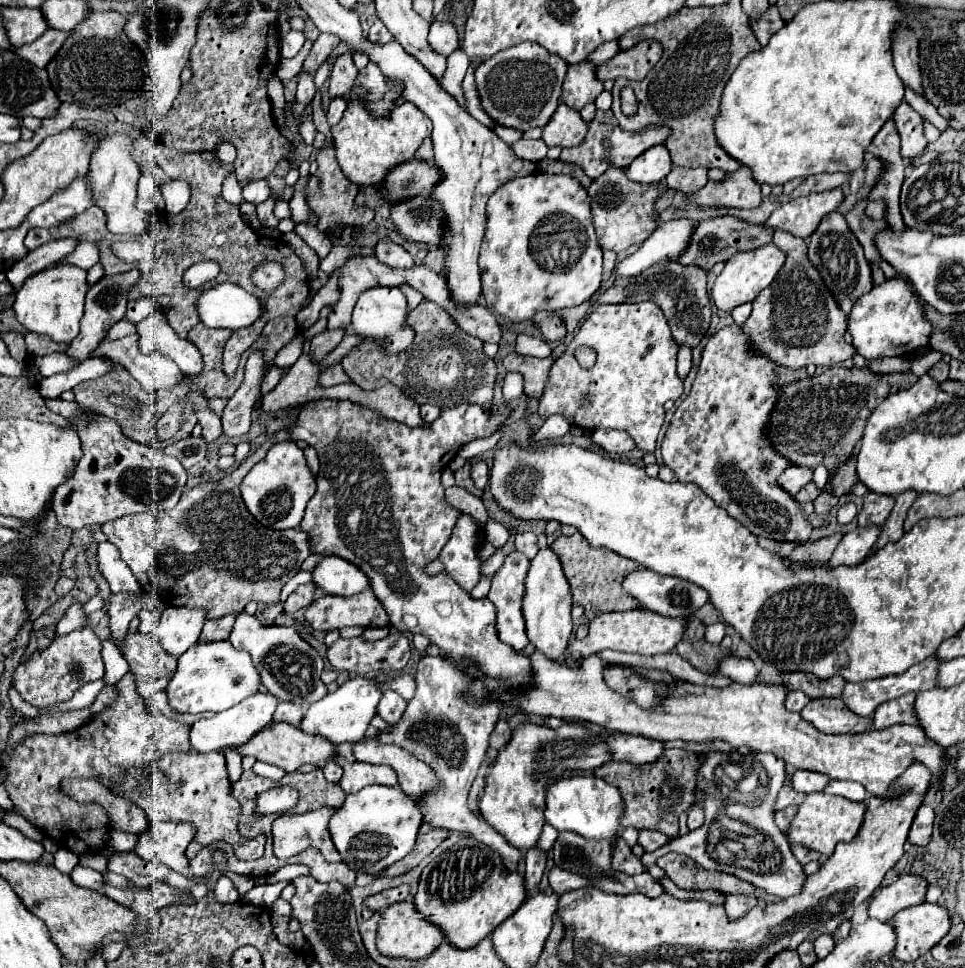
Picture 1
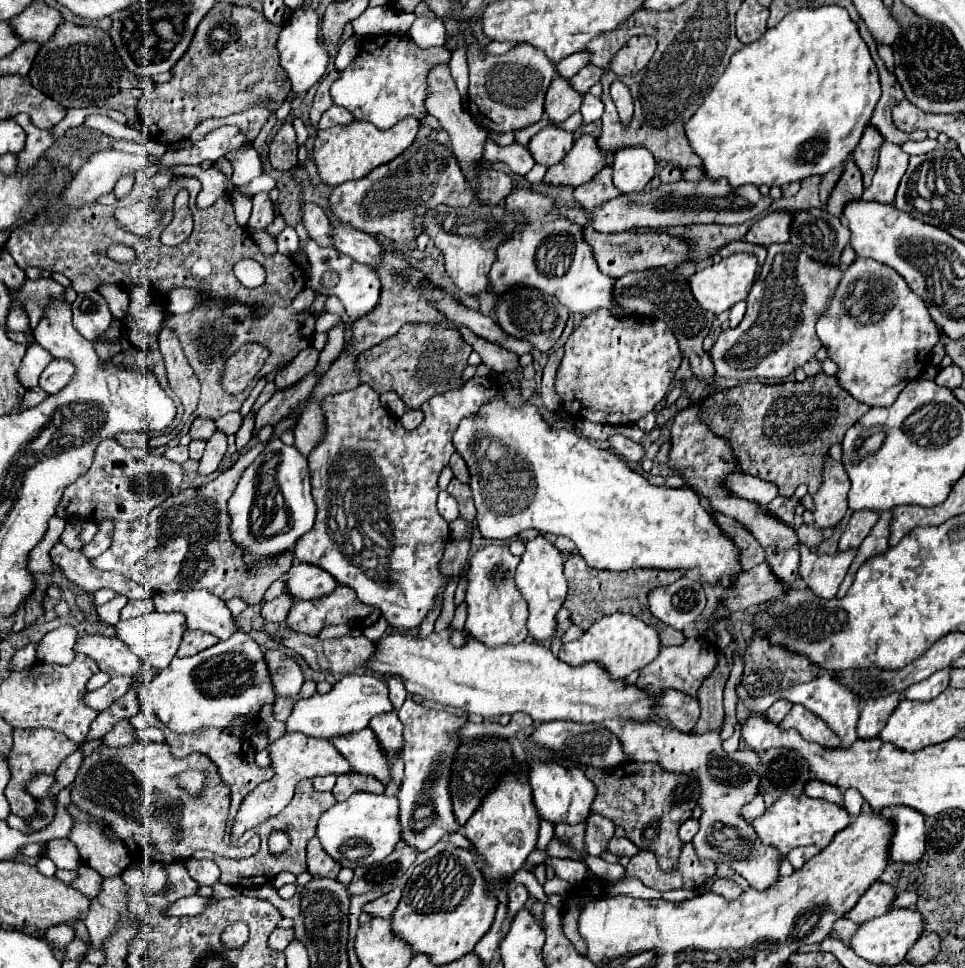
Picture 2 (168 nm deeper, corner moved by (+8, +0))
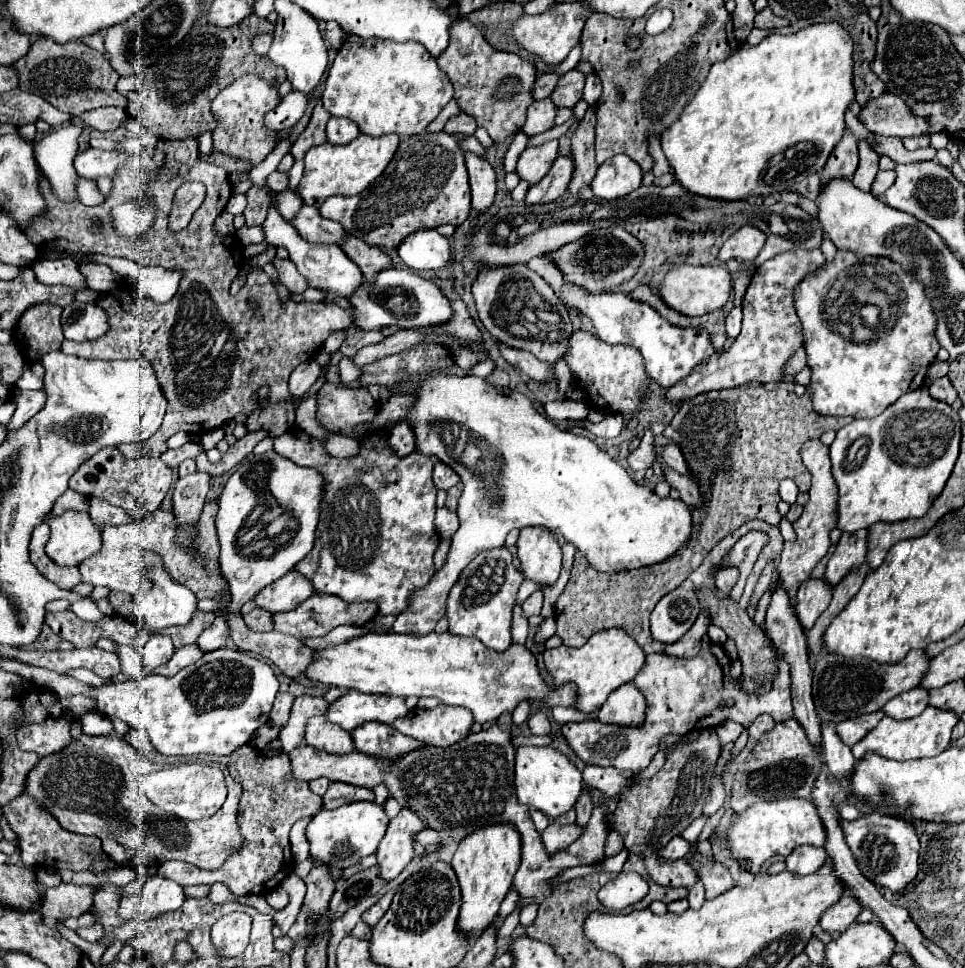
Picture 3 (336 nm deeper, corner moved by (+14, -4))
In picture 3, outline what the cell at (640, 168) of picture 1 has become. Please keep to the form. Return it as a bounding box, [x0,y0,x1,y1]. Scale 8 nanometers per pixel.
[591,155,643,201]

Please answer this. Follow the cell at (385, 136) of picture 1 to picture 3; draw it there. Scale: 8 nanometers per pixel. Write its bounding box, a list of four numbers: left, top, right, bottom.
[299,135,399,207]

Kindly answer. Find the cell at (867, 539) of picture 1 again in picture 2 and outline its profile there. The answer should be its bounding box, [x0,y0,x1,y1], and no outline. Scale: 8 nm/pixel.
[799,543,855,599]

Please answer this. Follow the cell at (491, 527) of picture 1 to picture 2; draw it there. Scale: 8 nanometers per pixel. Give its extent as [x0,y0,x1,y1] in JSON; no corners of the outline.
[465,545,527,647]

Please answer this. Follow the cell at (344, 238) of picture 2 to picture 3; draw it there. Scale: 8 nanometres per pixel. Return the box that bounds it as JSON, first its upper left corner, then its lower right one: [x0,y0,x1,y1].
[291,205,349,245]

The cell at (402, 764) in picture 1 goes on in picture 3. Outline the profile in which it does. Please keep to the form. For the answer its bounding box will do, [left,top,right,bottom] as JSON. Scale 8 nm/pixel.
[305,717,355,753]

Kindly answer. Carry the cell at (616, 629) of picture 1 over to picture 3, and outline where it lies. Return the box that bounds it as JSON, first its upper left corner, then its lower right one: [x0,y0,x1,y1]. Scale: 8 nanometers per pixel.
[543,627,645,713]

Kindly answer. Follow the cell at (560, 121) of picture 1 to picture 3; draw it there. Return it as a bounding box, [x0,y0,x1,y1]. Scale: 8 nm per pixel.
[517,139,559,185]

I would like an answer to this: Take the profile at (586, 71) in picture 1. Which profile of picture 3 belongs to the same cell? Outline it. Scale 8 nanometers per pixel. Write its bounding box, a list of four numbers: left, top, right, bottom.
[521,97,557,137]

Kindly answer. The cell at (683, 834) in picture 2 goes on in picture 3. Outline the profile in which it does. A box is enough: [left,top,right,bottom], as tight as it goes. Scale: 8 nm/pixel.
[661,835,689,859]

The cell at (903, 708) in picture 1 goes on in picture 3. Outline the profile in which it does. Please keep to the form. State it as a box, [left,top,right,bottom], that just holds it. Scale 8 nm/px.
[837,711,885,747]

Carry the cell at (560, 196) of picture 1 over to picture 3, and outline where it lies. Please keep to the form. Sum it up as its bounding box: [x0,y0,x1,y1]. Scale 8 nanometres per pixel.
[527,253,715,387]

